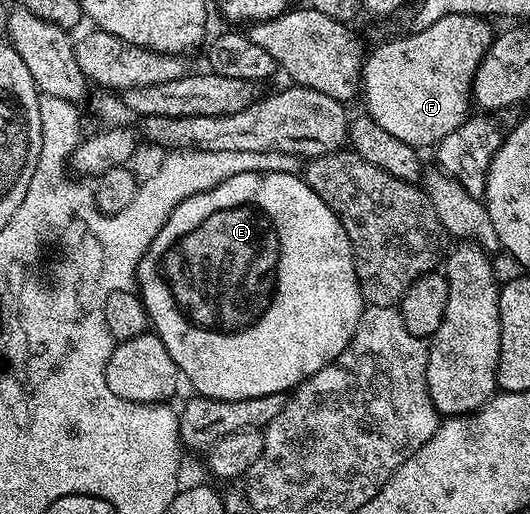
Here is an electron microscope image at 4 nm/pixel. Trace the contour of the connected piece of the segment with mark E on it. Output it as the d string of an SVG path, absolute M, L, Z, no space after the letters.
M245 172L244 174L236 174L236 178L228 178L224 182L220 182L220 186L216 186L212 190L208 190L204 194L189 196L187 200L180 202L180 206L176 206L176 210L172 210L172 214L164 222L160 234L156 234L152 246L148 246L144 258L138 264L138 271L136 273L136 292L142 301L144 310L150 315L150 323L154 335L160 338L160 342L164 342L164 346L168 346L168 354L172 354L172 362L176 362L179 373L181 373L185 379L186 376L190 379L190 384L194 387L193 391L197 393L197 395L216 398L217 400L260 398L264 394L286 394L297 388L298 385L303 384L312 374L324 370L324 366L328 366L332 363L333 360L346 349L348 342L354 337L354 332L358 328L358 323L362 317L362 309L364 307L362 291L358 285L356 270L354 269L354 251L350 245L348 234L340 222L340 218L336 218L336 214L328 207L328 205L326 205L324 198L320 198L320 194L316 194L316 190L309 188L301 175L293 172Z

